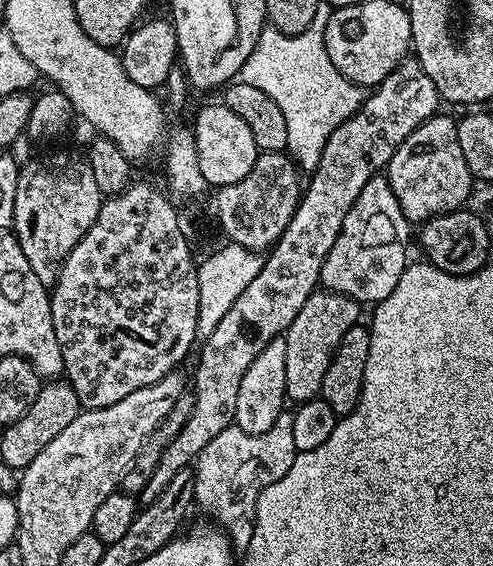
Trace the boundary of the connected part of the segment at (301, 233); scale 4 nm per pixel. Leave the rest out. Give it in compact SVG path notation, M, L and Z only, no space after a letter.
M406 57L383 82L366 94L359 110L343 121L331 137L327 137L323 157L319 157L319 165L308 176L309 185L307 181L287 229L264 256L259 277L255 277L255 281L239 293L235 305L227 309L223 321L215 325L213 332L204 336L200 344L201 352L200 347L196 352L191 417L187 417L187 425L179 429L175 441L163 449L155 465L155 473L151 473L151 481L147 481L139 493L142 504L155 501L155 497L171 485L171 477L175 477L175 473L196 464L199 453L203 453L203 449L207 449L207 445L213 438L219 437L223 429L231 426L243 375L272 339L284 336L299 309L303 309L307 297L318 290L323 261L327 253L331 253L331 245L335 245L343 217L347 217L351 205L355 205L355 197L363 193L363 185L367 185L373 175L388 168L395 149L399 149L399 145L403 145L403 141L407 141L419 125L438 114L437 103L439 96L435 81L427 77L416 57Z

